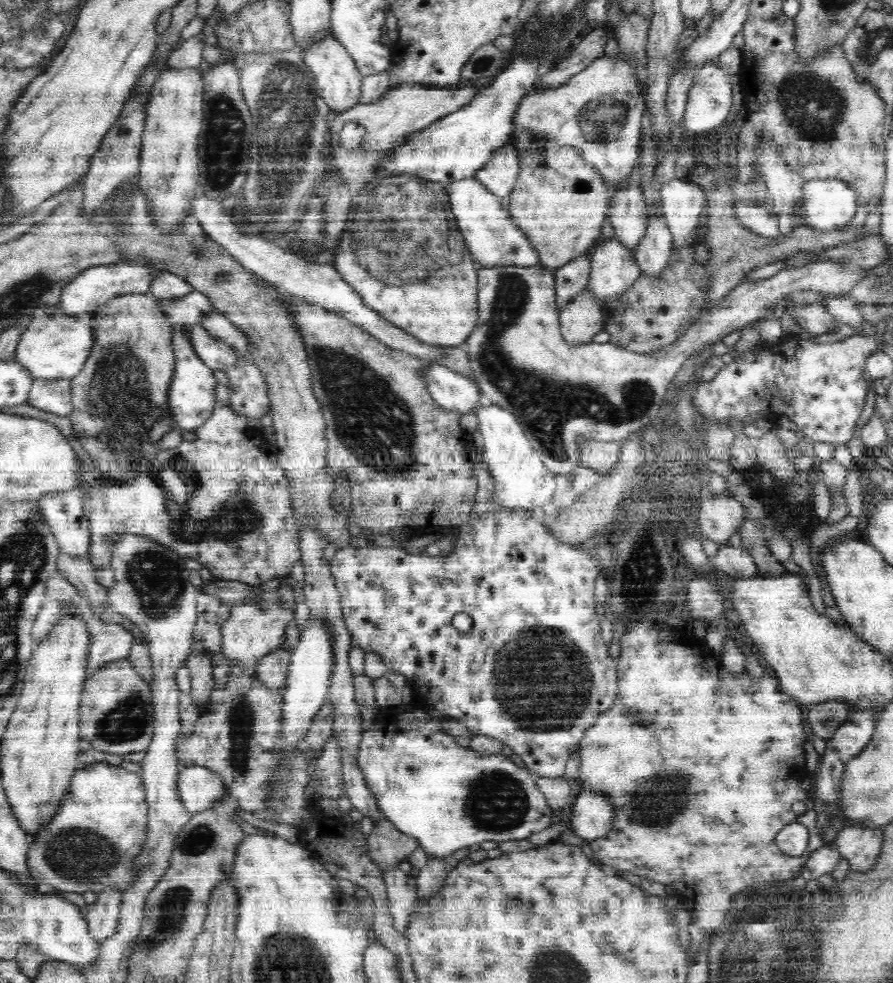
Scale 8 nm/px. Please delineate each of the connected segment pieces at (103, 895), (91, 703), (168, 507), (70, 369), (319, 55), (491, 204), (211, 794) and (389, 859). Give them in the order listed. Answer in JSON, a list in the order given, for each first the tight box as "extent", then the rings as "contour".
[{"extent":[86,888,122,944],"contour":[[[106,888],[97,896],[95,903],[87,906],[86,919],[89,932],[102,944],[111,938],[118,928],[122,892],[117,888]]]},{"extent":[79,658,155,756],"contour":[[[126,658],[108,662],[85,680],[79,717],[81,740],[90,742],[95,751],[116,756],[145,751],[151,744],[155,721],[150,682],[142,680]]]},{"extent":[83,400,301,586],"contour":[[[216,400],[214,410],[211,411],[210,418],[198,426],[195,430],[195,440],[183,440],[174,448],[159,451],[156,458],[151,459],[151,466],[146,471],[139,472],[134,479],[124,479],[124,482],[118,483],[116,479],[99,479],[98,483],[92,484],[88,488],[83,488],[83,513],[87,517],[88,526],[90,526],[90,562],[96,568],[106,568],[110,565],[112,558],[113,546],[124,534],[134,534],[139,537],[150,538],[164,546],[170,547],[181,557],[192,558],[196,562],[200,562],[204,567],[210,570],[211,574],[222,580],[234,580],[243,582],[252,586],[260,585],[263,582],[281,577],[290,572],[290,569],[298,560],[301,560],[301,551],[299,550],[298,528],[295,525],[295,516],[291,512],[291,487],[287,481],[283,469],[279,466],[277,458],[270,456],[270,450],[260,450],[260,446],[252,444],[252,434],[248,428],[247,418],[234,413],[228,405],[224,405],[222,401]]]},{"extent":[11,310,94,380],"contour":[[[48,310],[48,316],[30,319],[27,328],[22,332],[22,338],[18,338],[18,348],[11,358],[18,361],[34,380],[72,379],[80,374],[92,348],[94,333],[89,323]]]},{"extent":[304,32,362,113],"contour":[[[327,32],[322,39],[316,39],[310,47],[304,48],[305,63],[315,80],[315,89],[323,101],[327,104],[328,111],[334,113],[344,113],[351,110],[360,103],[360,88],[362,88],[362,78],[356,63],[350,57],[348,51],[342,43],[336,40],[332,32]]]},{"extent":[444,177,542,268],"contour":[[[470,177],[445,184],[444,187],[448,190],[448,207],[478,268],[542,266],[538,251],[532,247],[526,234],[516,226],[508,210],[502,206],[500,198],[492,194],[482,181],[476,177]]]},{"extent":[176,765,228,815],"contour":[[[198,765],[180,768],[176,785],[179,800],[192,815],[208,810],[228,791],[222,777]]]},{"extent":[367,816,419,873],"contour":[[[383,816],[374,824],[367,841],[369,857],[377,863],[382,873],[388,868],[398,868],[400,862],[407,860],[419,846],[416,838],[404,834]]]}]

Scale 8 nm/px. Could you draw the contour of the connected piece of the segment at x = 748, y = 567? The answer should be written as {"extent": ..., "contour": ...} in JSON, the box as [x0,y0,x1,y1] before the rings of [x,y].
{"extent":[712,544,760,579],"contour":[[[719,544],[712,563],[717,570],[729,574],[734,579],[760,576],[752,555],[742,547]]]}

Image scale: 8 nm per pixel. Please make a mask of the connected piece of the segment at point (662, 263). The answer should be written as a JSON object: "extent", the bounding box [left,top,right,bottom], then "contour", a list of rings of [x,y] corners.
{"extent":[634,212,672,276],"contour":[[[648,212],[646,236],[634,250],[638,268],[644,276],[660,274],[670,261],[672,235],[664,214]]]}

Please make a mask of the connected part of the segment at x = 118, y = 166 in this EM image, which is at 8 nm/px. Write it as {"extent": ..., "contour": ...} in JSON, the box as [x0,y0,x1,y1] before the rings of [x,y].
{"extent":[79,61,162,214],"contour":[[[151,61],[138,77],[136,84],[131,89],[129,103],[123,106],[122,115],[110,128],[102,139],[98,152],[91,158],[90,168],[86,178],[83,178],[79,195],[83,197],[82,206],[85,206],[85,214],[94,214],[94,206],[99,206],[104,199],[115,192],[119,184],[128,180],[136,180],[139,174],[139,162],[141,155],[142,136],[145,130],[147,116],[147,102],[150,100],[150,88],[162,72],[156,67],[156,62]]]}

